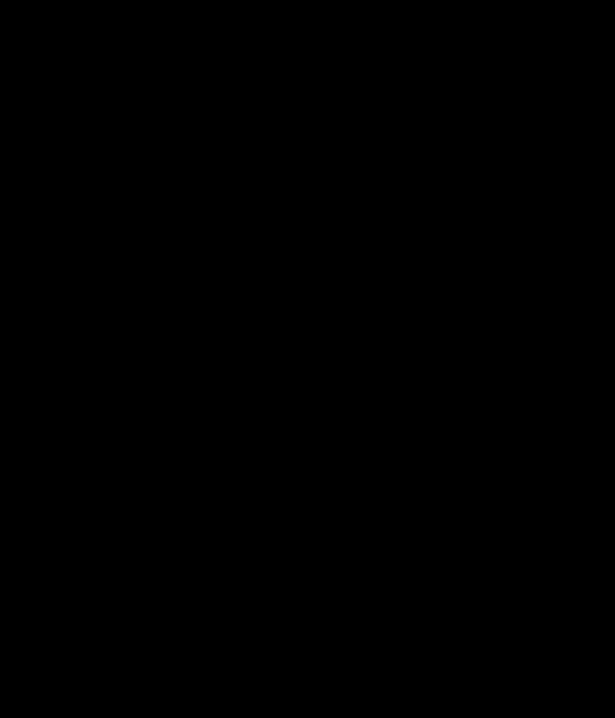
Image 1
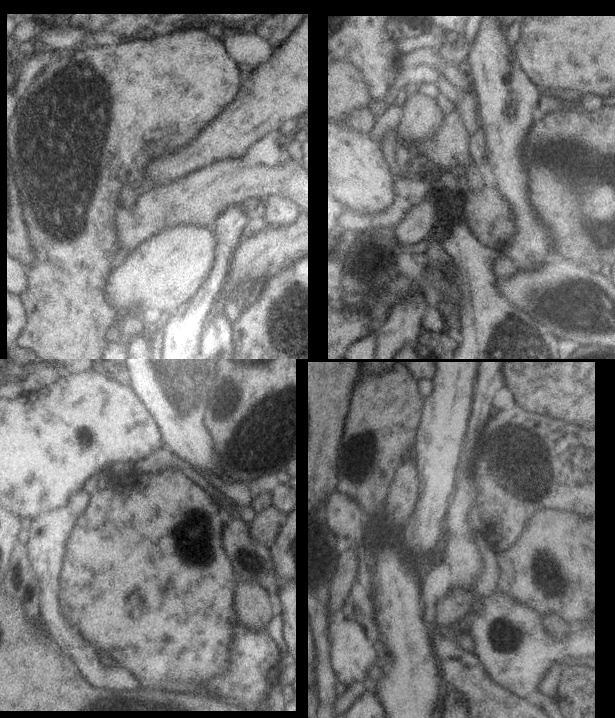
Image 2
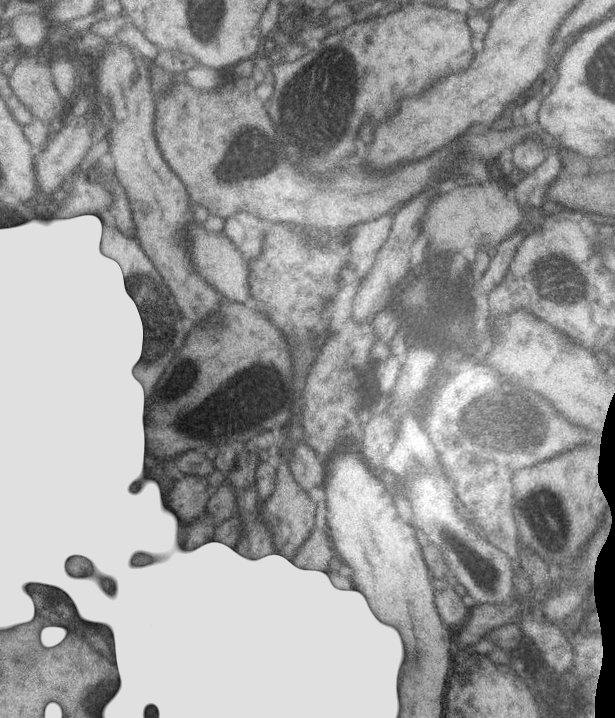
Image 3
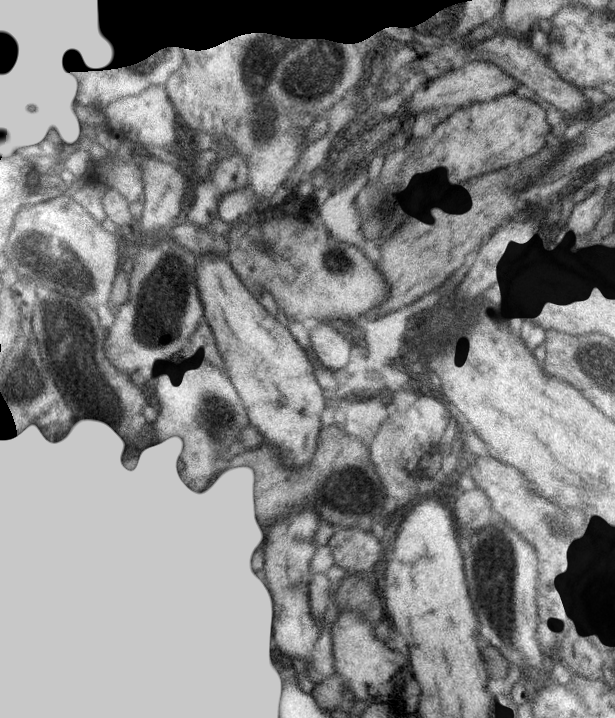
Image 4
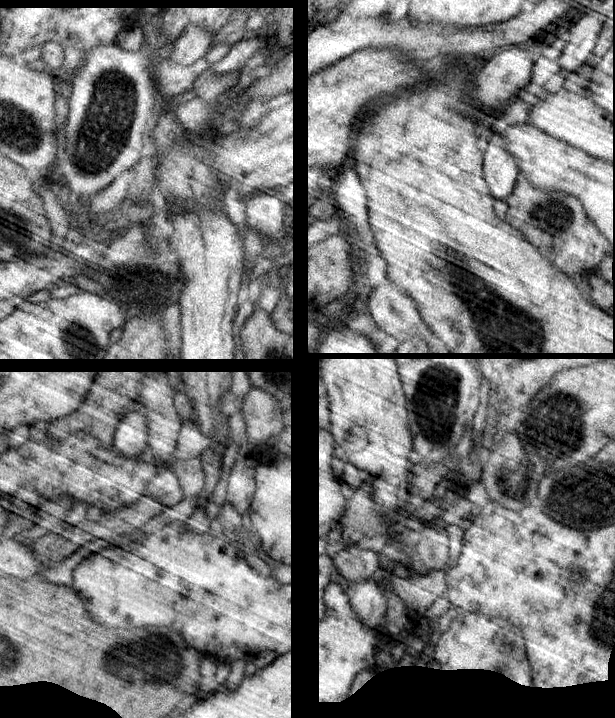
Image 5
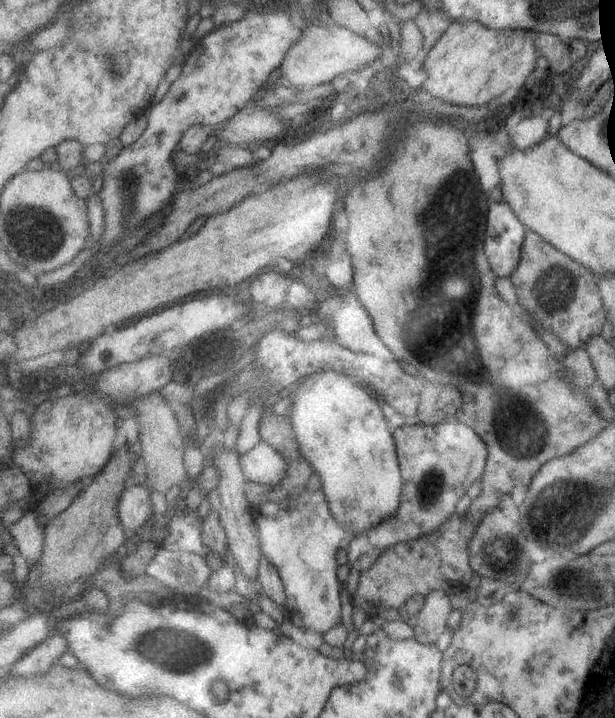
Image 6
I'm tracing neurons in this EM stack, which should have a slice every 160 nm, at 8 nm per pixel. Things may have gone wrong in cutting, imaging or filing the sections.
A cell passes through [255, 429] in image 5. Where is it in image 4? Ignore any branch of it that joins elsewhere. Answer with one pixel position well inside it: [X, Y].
[359, 553]

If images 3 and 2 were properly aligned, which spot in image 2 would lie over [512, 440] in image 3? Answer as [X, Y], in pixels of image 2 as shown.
[520, 478]

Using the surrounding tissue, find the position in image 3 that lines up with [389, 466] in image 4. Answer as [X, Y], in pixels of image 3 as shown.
[309, 375]

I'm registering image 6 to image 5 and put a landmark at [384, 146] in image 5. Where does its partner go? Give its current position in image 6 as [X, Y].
[379, 238]

